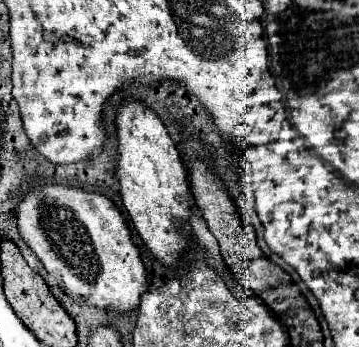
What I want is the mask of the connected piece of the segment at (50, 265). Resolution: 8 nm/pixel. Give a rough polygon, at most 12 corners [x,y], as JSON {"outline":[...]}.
{"outline":[[43,185],[17,227],[71,299],[131,313],[149,289],[107,197]]}

